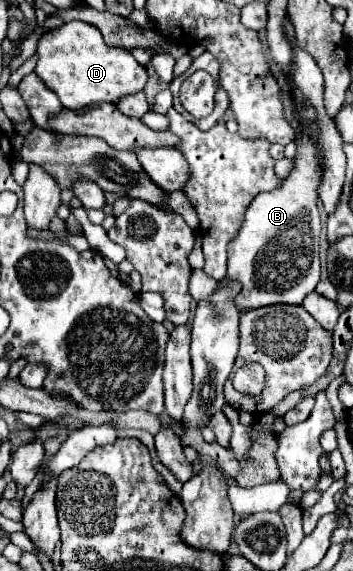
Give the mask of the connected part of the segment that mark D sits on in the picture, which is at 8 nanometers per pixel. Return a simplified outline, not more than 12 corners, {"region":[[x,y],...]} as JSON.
{"region":[[85,21],[43,31],[39,79],[65,109],[147,85],[129,49]]}

